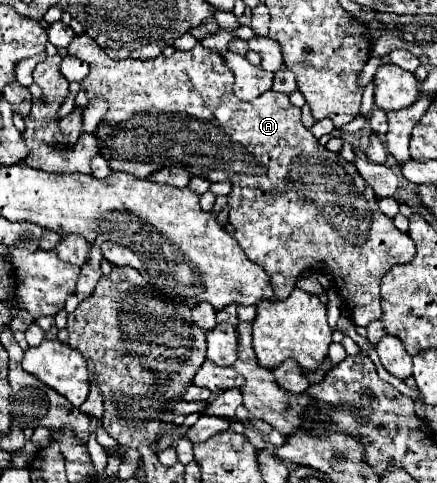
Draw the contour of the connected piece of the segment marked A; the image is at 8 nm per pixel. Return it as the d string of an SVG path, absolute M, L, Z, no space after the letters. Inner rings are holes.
M82 33L82 35L76 35L74 41L68 45L68 55L74 55L74 57L78 57L78 59L82 59L82 61L86 61L90 65L90 73L82 81L82 87L88 91L88 99L106 97L110 101L110 109L104 115L104 119L100 121L96 135L100 139L100 155L108 159L112 171L124 171L124 173L132 173L134 177L146 179L154 171L158 171L158 167L162 167L162 165L176 165L176 167L184 167L192 175L204 177L208 181L224 181L224 175L230 177L232 191L228 195L228 207L230 207L228 221L234 227L234 237L240 243L240 247L244 249L244 253L266 271L266 275L268 275L268 279L272 283L276 299L286 299L292 293L292 289L296 285L296 277L300 273L306 273L306 271L322 273L322 271L326 271L333 276L342 298L348 303L350 315L352 315L356 325L366 327L370 321L380 319L380 315L382 315L382 311L380 311L380 279L384 277L384 273L392 265L408 263L414 257L414 241L408 237L408 233L402 233L400 229L396 229L392 219L388 219L380 211L378 199L376 199L372 187L362 179L362 175L358 173L356 165L346 161L340 153L334 153L334 151L328 151L326 147L322 147L318 143L318 139L302 125L300 109L290 103L288 95L270 89L268 93L262 93L254 101L240 101L232 93L234 73L228 69L228 65L224 65L224 57L220 53L204 49L200 43L192 51L176 51L172 57L160 55L160 57L154 57L154 59L148 59L148 61L140 61L140 59L120 59L120 61L116 61L116 59L110 59L108 53L104 53L104 49L100 49L100 45L96 45L92 41L92 37Z

